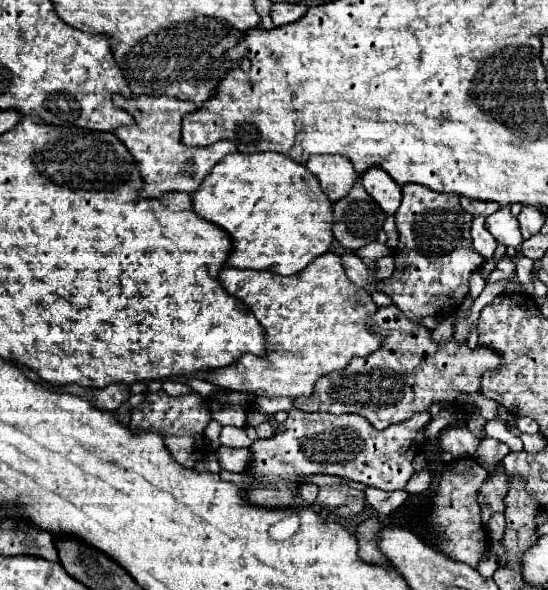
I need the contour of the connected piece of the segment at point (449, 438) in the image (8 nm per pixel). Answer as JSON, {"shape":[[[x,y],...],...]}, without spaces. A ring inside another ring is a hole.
{"shape":[[[448,428],[442,432],[440,444],[454,458],[470,458],[478,448],[480,438],[472,434],[468,428]]]}

